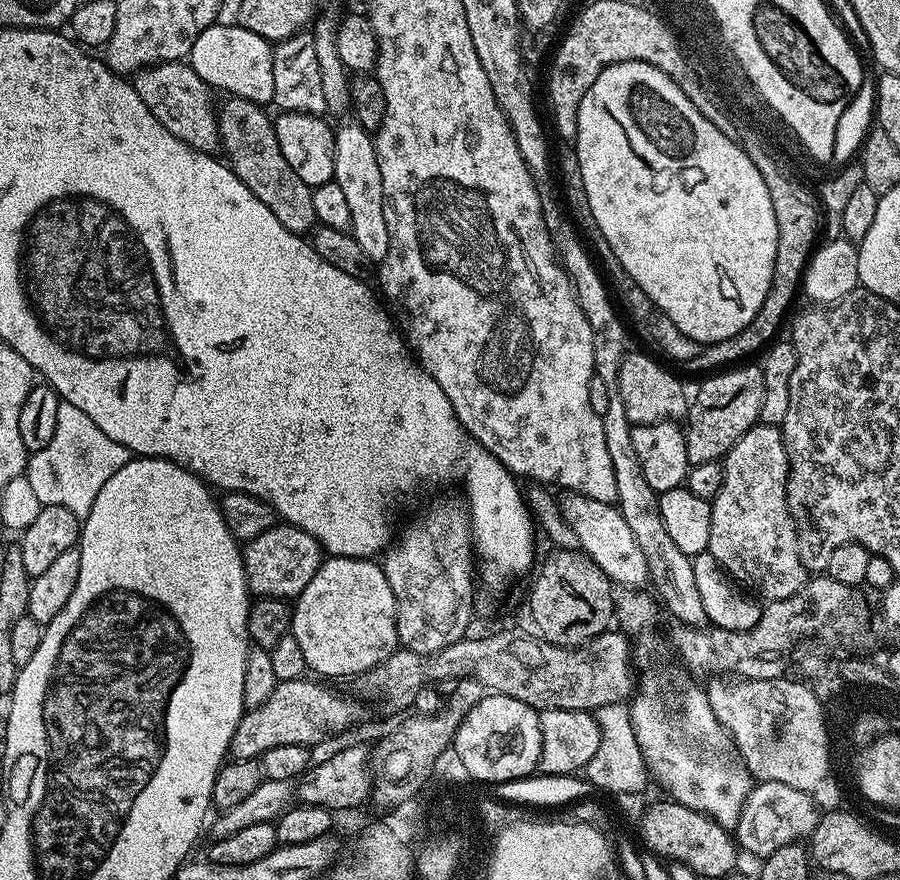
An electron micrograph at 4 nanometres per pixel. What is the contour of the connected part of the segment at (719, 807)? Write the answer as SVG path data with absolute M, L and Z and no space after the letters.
M648 664L641 676L639 673L638 691L630 700L634 738L638 738L651 779L655 783L657 780L671 799L682 806L690 806L690 810L706 814L718 822L718 826L735 829L742 806L753 790L754 779L740 759L731 736L716 720L705 689L696 685L699 684L697 677L691 675L687 668L673 664Z

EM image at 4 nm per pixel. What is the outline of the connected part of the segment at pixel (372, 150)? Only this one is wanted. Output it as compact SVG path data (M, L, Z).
M351 122L335 129L332 178L338 186L342 186L350 209L351 233L358 246L362 246L366 258L373 262L384 260L386 250L390 250L390 230L382 190L382 170L378 170L376 141L360 123Z

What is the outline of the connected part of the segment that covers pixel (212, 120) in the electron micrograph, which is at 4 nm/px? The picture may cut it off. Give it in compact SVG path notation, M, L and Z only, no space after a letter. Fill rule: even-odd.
M173 62L141 68L135 73L134 87L138 98L146 102L150 114L154 114L154 118L158 118L158 122L162 122L162 126L174 134L174 138L209 154L221 147L218 108L215 103L212 105L213 89L202 78L198 78L191 63Z

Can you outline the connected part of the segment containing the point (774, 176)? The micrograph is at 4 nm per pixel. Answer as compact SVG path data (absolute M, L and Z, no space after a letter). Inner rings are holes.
M738 140L740 149L758 166L758 174L762 174L762 182L766 182L766 190L770 194L770 203L774 206L774 218L778 222L778 250L774 254L774 274L770 278L770 290L766 290L766 302L754 314L754 318L743 330L734 338L722 338L722 342L705 344L701 347L699 354L690 362L690 368L700 374L712 374L725 366L736 366L747 361L756 351L759 353L765 346L773 343L777 339L776 331L780 328L780 323L784 320L784 315L788 312L788 307L792 304L796 292L801 291L804 279L804 270L808 266L808 258L817 247L816 227L821 227L822 216L818 211L814 200L804 200L776 168L772 168L772 160L752 144L752 140ZM760 348L760 349L759 349ZM748 356L748 357L747 357Z

